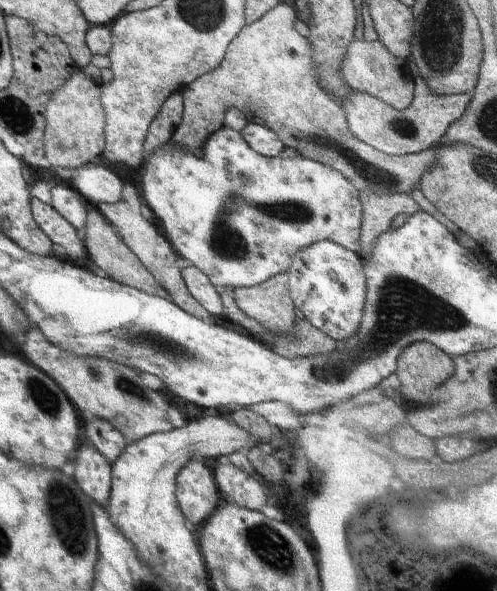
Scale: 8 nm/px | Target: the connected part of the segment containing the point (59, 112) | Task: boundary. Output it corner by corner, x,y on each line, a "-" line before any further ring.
77,68
51,94
46,106
46,127
43,134
44,155
51,167
79,168
87,166
103,154
105,150
105,110
101,106
101,90
93,80
89,80
83,70

